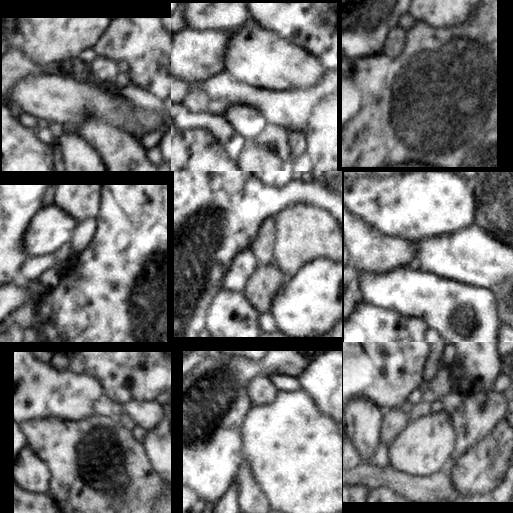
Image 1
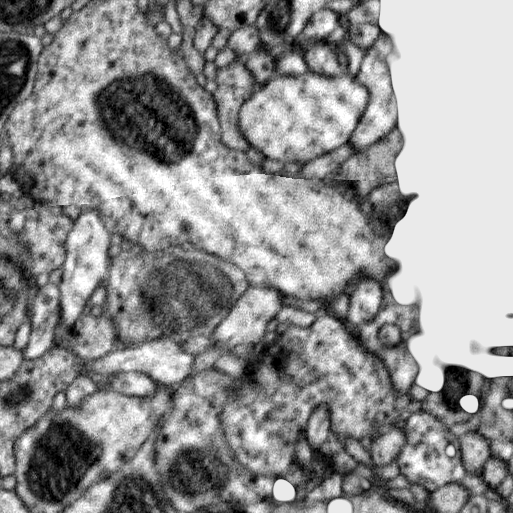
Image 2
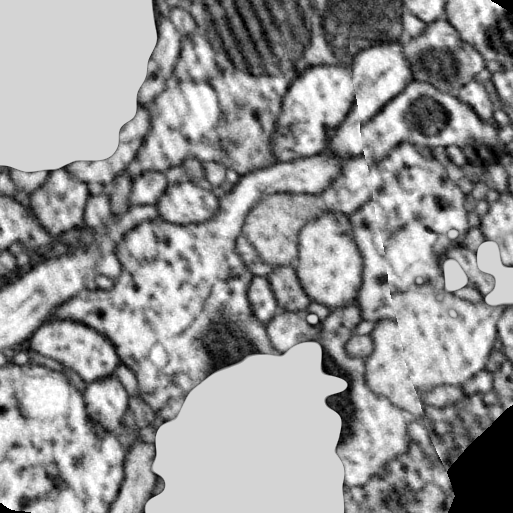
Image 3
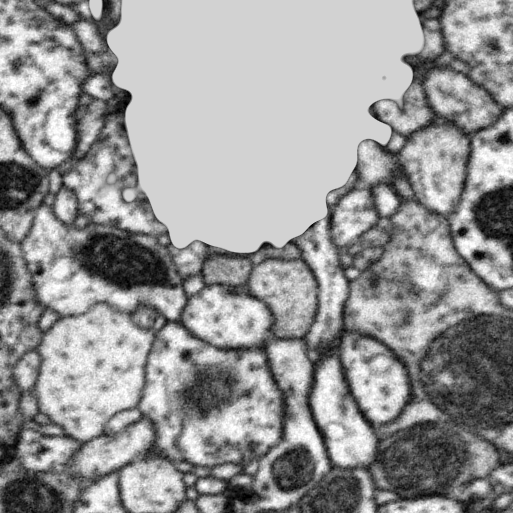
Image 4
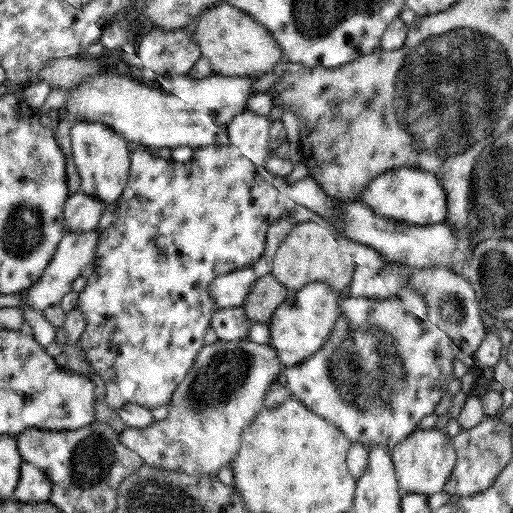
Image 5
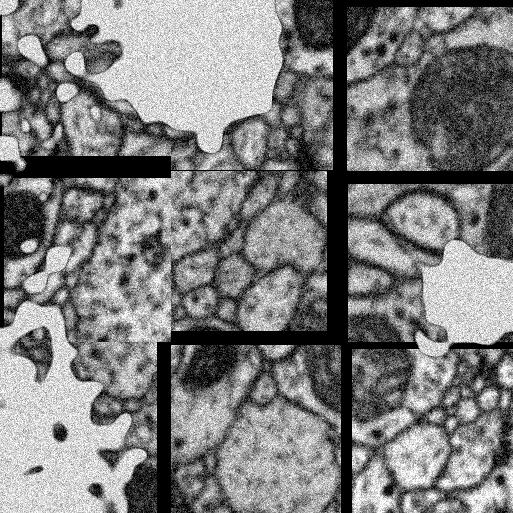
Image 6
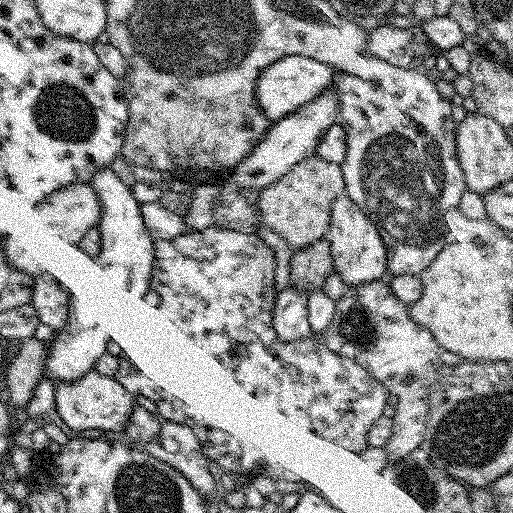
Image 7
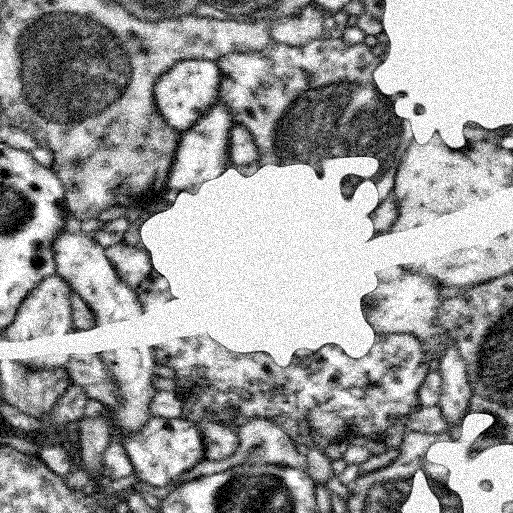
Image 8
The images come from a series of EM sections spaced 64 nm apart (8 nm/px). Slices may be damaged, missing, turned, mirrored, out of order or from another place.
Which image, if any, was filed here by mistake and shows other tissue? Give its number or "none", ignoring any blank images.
2

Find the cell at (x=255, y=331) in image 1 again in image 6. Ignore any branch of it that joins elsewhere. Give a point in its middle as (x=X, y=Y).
(x=202, y=303)

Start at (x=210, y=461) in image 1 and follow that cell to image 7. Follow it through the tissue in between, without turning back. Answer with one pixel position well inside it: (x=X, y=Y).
(x=370, y=324)

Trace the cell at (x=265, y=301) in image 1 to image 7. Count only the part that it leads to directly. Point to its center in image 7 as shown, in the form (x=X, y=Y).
(x=309, y=268)

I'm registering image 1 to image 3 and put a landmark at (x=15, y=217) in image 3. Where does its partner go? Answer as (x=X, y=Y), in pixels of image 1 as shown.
(x=154, y=46)

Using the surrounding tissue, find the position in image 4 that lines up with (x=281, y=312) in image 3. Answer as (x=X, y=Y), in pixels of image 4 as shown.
(x=209, y=257)

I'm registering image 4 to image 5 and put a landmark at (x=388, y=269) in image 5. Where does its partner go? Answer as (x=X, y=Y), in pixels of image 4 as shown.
(x=300, y=395)

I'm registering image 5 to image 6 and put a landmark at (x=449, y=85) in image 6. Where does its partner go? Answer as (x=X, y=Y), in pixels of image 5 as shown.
(x=432, y=69)

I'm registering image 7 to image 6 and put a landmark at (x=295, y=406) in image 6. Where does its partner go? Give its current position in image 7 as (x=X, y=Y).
(x=430, y=265)

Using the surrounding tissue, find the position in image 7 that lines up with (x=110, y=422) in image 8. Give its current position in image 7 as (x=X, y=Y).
(x=53, y=351)

